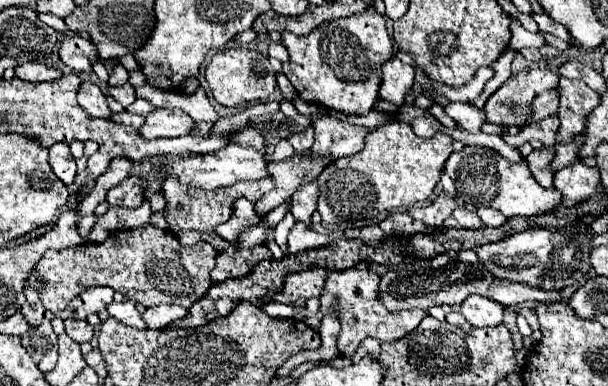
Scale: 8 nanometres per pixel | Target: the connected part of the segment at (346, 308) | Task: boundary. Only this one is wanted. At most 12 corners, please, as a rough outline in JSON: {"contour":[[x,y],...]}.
{"contour":[[328,272],[320,310],[338,298],[340,356],[352,358],[372,336],[396,342],[426,316],[386,310],[380,274]]}

